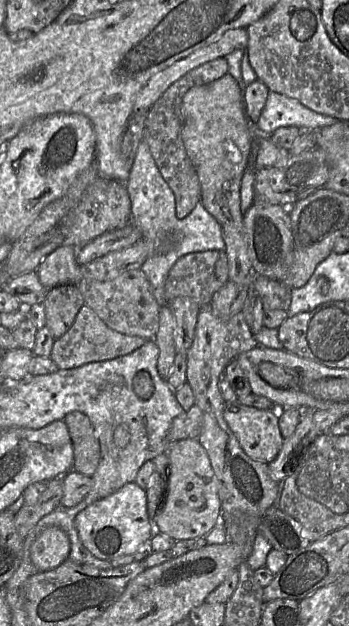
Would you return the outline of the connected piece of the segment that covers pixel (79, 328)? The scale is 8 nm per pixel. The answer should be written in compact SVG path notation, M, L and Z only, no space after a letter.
M83 305L74 323L60 338L55 339L50 358L59 369L71 369L96 361L127 355L141 347L148 339L121 334L109 328L87 305Z

